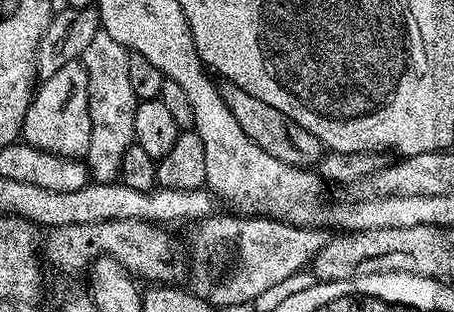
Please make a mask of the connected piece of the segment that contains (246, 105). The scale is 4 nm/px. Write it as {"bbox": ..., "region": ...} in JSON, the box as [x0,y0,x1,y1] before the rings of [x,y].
{"bbox":[218,80,325,168],"region":[[[222,80],[218,84],[218,89],[220,98],[223,99],[223,103],[227,104],[227,109],[231,111],[231,115],[234,116],[243,133],[257,147],[266,151],[267,155],[271,155],[273,159],[297,168],[316,166],[325,148],[321,141],[316,139],[315,135],[311,135],[306,128],[300,127],[294,120],[287,119],[275,107],[268,106],[263,99],[258,99],[255,95],[248,94],[238,84]]]}

